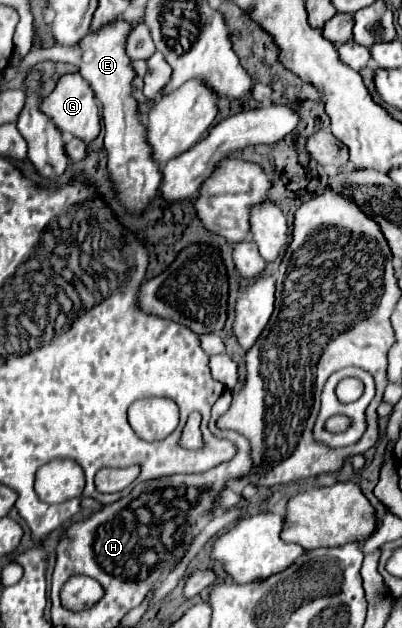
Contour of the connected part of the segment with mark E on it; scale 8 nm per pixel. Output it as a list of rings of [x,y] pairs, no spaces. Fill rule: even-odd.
[[[117,17],[109,25],[103,25],[99,31],[89,31],[83,41],[73,47],[53,45],[49,48],[32,49],[21,63],[20,72],[27,72],[42,61],[63,61],[79,67],[79,73],[89,81],[97,99],[103,107],[105,123],[105,149],[109,155],[109,173],[115,183],[117,197],[127,205],[133,215],[141,215],[149,201],[159,191],[161,167],[153,159],[151,147],[147,145],[147,125],[139,115],[139,103],[133,97],[133,79],[137,77],[131,67],[131,57],[127,55],[127,39],[133,31],[135,21]]]

